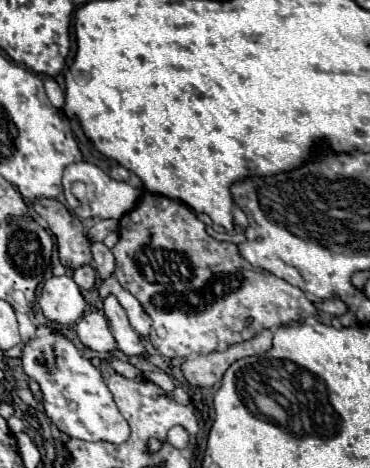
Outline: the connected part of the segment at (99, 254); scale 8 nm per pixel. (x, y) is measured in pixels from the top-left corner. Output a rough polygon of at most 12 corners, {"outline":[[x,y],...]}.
{"outline":[[91,242],[99,280],[115,272],[115,256],[103,242]]}

